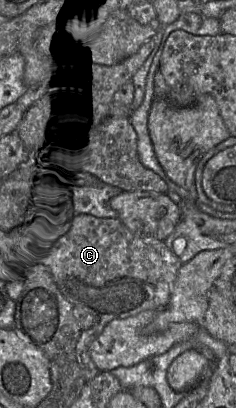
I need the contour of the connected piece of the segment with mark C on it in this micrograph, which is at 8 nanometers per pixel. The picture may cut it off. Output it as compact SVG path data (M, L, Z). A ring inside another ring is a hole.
M73 214L68 215L65 221L65 227L63 230L54 238L49 246L39 255L40 259L49 270L54 282L59 288L63 296L70 301L73 305L82 305L90 310L95 316L95 322L91 328L82 331L81 336L76 344L76 359L77 363L82 370L85 380L90 381L99 374L99 369L92 361L89 354L90 344L101 334L104 327L115 319L124 319L130 316L134 316L140 312L146 310L161 310L166 307L170 301L172 288L176 279L178 270L180 269L182 262L177 256L166 246L164 241L160 241L151 237L143 237L134 235L121 221L119 218L98 218L89 214Z

